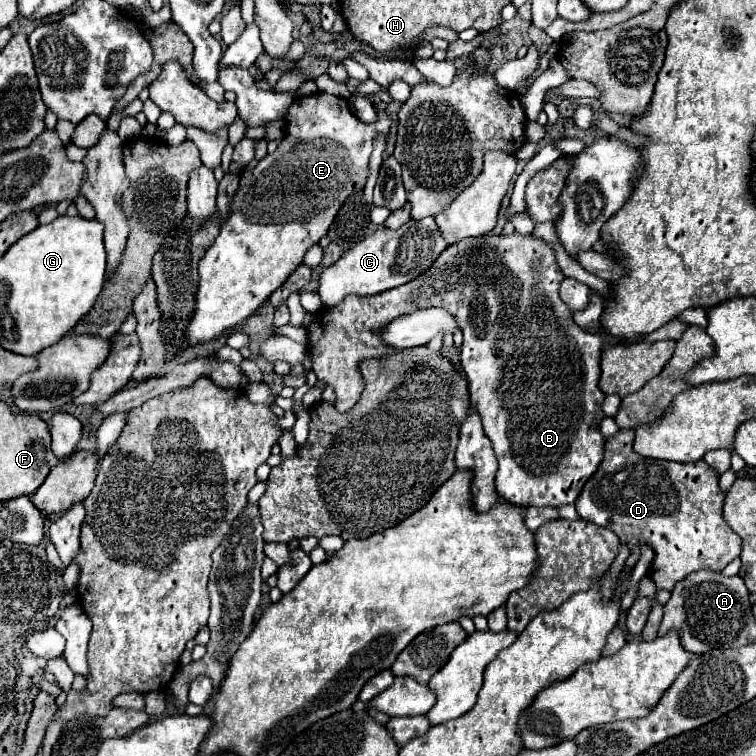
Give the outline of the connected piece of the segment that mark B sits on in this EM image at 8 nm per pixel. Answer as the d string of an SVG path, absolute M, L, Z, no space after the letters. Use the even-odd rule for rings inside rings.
M514 232L510 236L468 238L448 246L428 272L396 290L386 290L376 296L348 296L340 306L328 310L326 306L320 308L308 328L312 370L318 380L334 386L334 408L338 412L348 412L358 402L364 388L364 380L356 370L360 360L394 352L376 338L376 330L380 330L384 322L390 322L390 318L410 314L416 308L444 308L456 318L464 332L460 362L468 380L472 406L480 414L484 432L498 458L496 490L500 498L516 506L574 504L584 482L592 476L602 458L604 436L598 432L598 424L604 418L604 394L598 388L602 342L600 336L588 334L572 320L572 312L560 298L562 280L564 274L552 246L534 232L526 236ZM512 328L514 344L504 344Z

